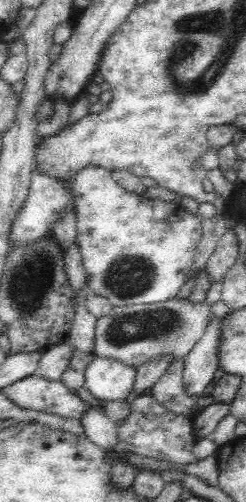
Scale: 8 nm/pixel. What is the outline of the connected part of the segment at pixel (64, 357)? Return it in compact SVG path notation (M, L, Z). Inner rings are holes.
M67 338L42 353L35 373L46 380L61 381L66 369L70 368L70 360L72 360L72 344Z

